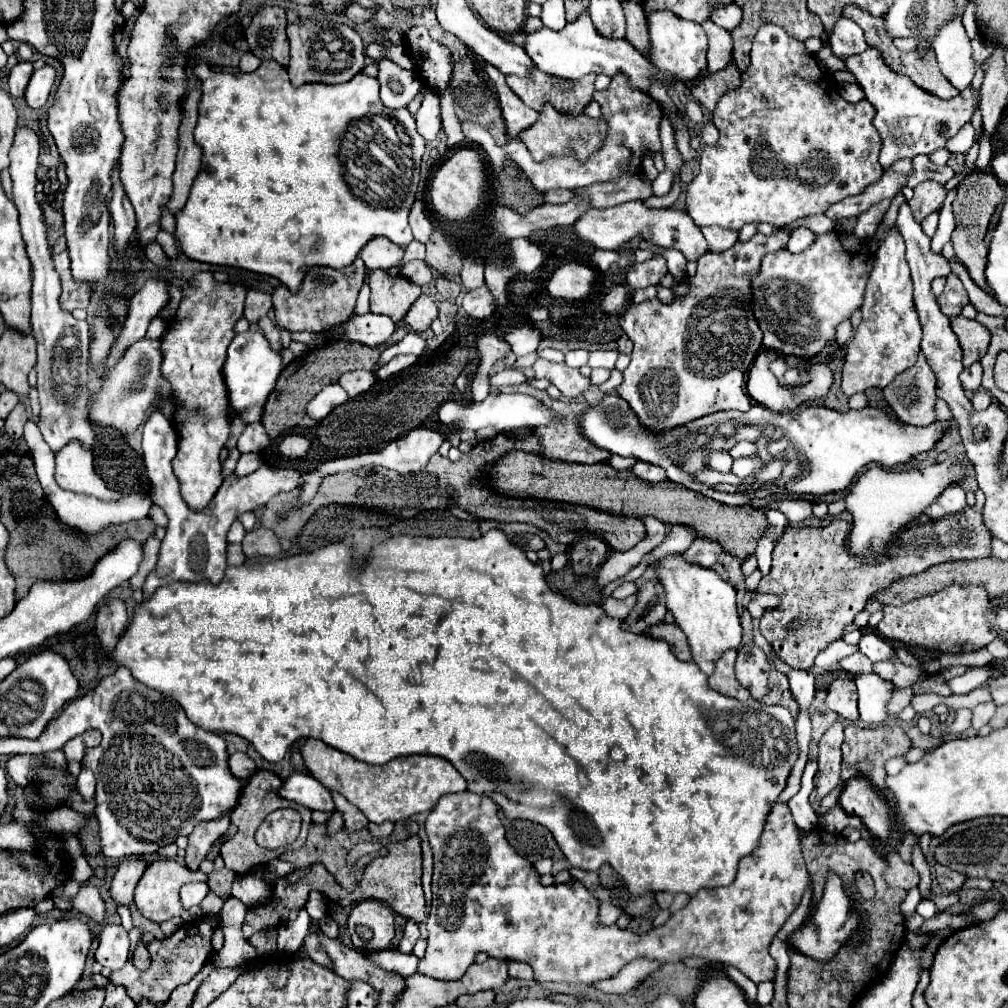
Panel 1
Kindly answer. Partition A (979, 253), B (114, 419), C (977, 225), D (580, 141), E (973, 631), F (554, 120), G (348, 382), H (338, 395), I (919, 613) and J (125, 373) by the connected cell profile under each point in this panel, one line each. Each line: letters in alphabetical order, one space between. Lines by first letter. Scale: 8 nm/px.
A C
B J
D F
E I
G
H

